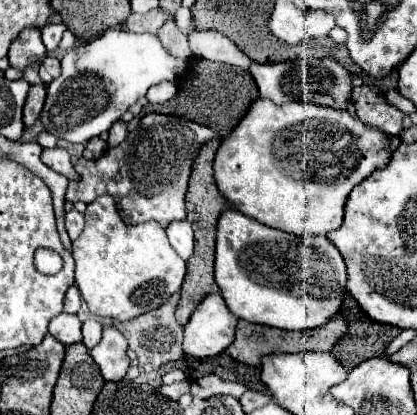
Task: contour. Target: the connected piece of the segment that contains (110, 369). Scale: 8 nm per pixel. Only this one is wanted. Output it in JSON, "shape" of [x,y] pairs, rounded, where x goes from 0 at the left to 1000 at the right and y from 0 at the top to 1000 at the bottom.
{"shape":[[[249,788],[245,822],[216,846],[216,855],[230,870],[230,880],[240,884],[254,918],[293,918],[297,913],[297,904],[312,884],[302,836],[307,836],[307,827],[283,793]]]}

